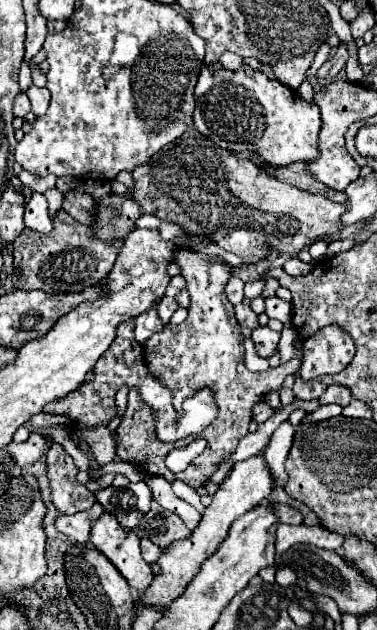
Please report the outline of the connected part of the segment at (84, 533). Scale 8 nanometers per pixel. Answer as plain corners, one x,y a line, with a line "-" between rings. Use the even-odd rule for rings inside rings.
96,501
89,511
80,511
74,515
60,515
56,519
58,531
74,539
76,543
86,545
90,541
90,529
92,522
98,519
104,512
104,508

